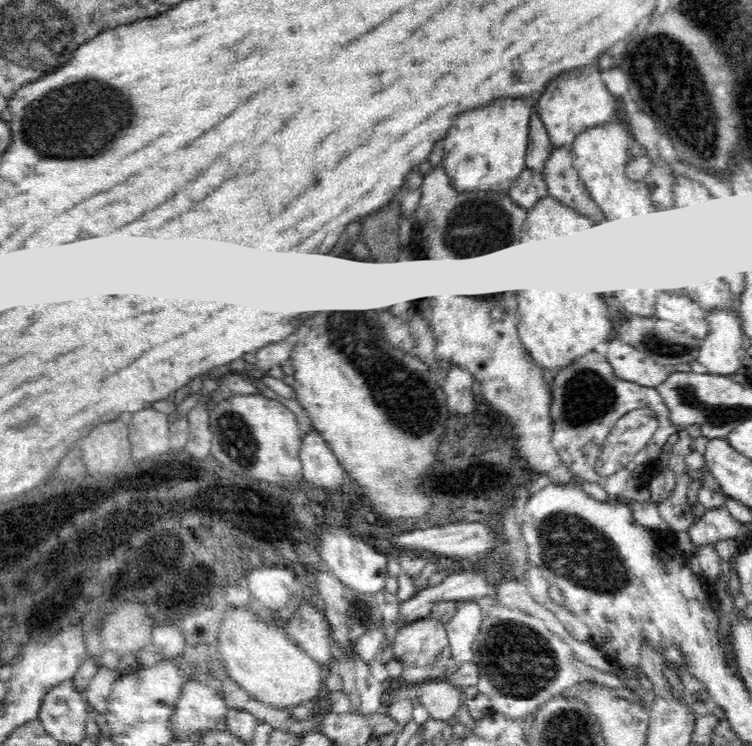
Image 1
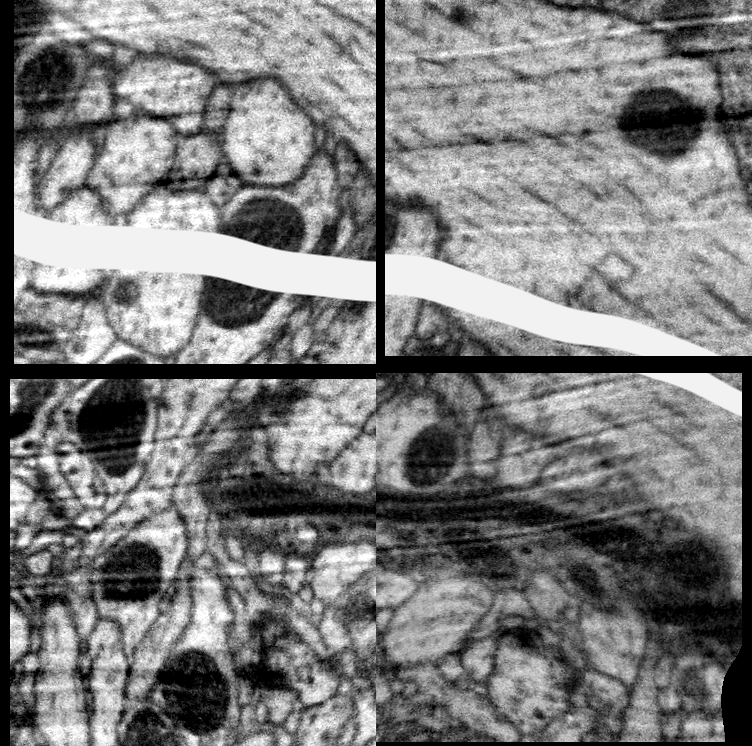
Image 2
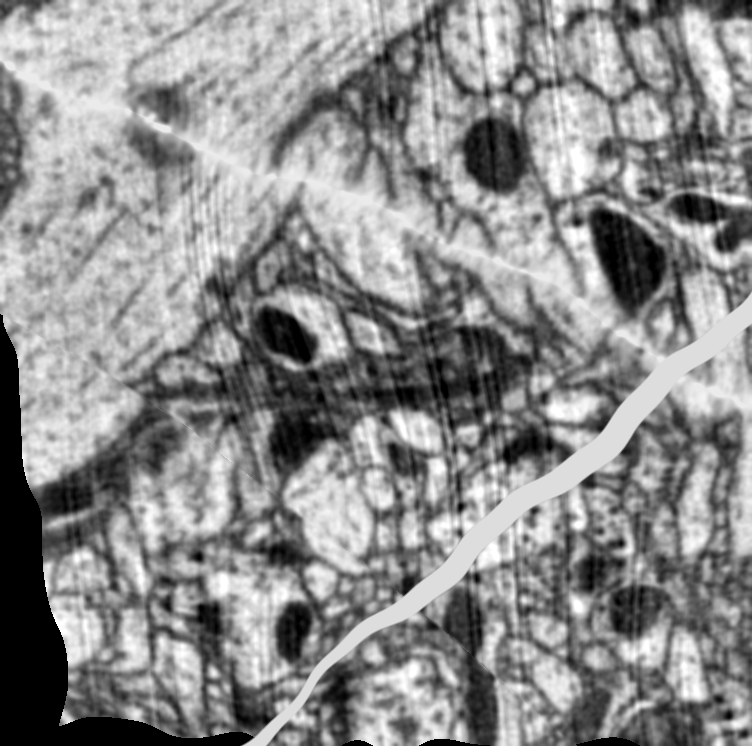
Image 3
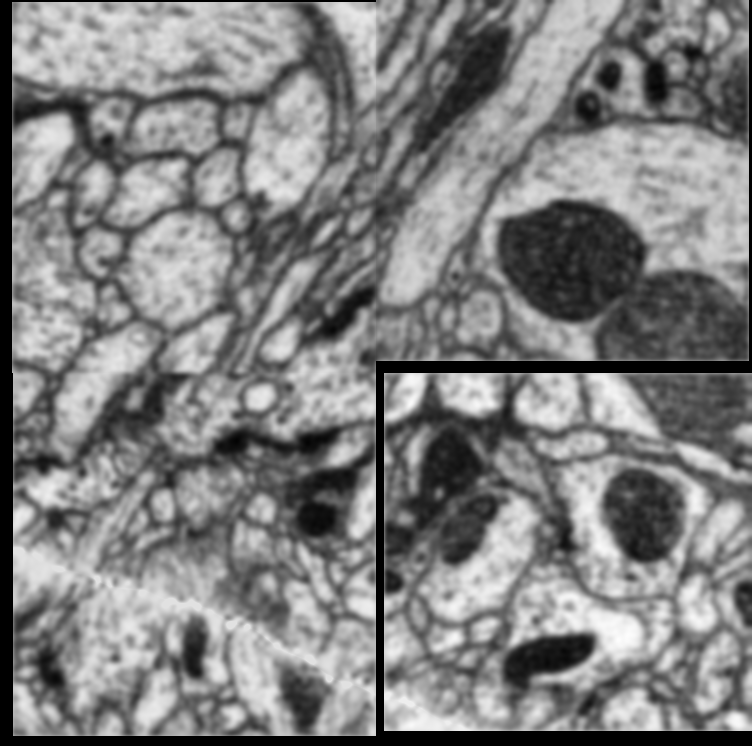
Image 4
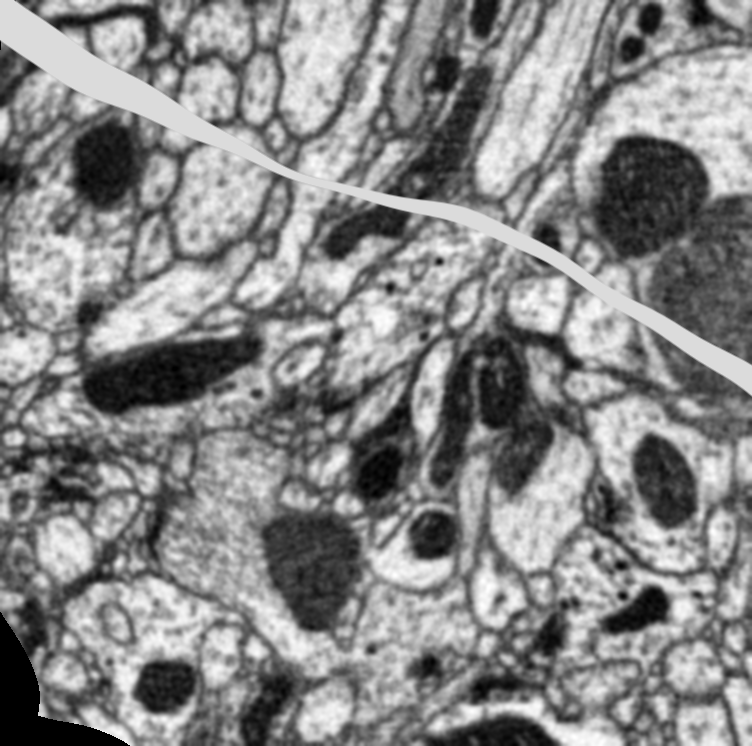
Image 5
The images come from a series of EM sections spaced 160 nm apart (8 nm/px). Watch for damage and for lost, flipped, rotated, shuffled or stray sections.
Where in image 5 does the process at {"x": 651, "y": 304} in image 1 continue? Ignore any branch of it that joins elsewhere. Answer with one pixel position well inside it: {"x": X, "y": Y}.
{"x": 212, "y": 89}

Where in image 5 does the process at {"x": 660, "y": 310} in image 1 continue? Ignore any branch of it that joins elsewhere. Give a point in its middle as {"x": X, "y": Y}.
{"x": 158, "y": 178}

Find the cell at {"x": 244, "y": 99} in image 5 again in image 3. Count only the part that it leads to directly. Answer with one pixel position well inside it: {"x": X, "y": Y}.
{"x": 546, "y": 59}

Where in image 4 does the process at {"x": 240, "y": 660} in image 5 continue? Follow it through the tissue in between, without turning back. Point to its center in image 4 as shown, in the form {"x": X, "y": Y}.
{"x": 159, "y": 695}

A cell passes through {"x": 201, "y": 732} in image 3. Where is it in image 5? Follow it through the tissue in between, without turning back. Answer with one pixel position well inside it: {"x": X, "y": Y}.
{"x": 692, "y": 668}

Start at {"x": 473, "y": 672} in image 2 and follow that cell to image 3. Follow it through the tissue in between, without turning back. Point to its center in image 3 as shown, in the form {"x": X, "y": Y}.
{"x": 322, "y": 583}

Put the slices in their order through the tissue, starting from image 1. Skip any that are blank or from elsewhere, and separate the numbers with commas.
1, 2, 3, 4, 5

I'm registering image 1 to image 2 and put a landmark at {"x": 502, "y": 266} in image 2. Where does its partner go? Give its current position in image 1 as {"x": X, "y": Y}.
{"x": 214, "y": 333}

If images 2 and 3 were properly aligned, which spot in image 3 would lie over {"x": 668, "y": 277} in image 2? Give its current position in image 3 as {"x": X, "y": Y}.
{"x": 119, "y": 242}

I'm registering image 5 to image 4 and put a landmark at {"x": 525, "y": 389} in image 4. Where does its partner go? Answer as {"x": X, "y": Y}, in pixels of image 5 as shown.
{"x": 569, "y": 337}

